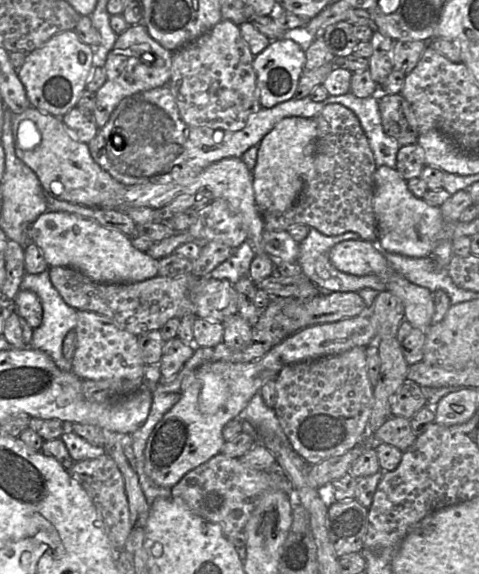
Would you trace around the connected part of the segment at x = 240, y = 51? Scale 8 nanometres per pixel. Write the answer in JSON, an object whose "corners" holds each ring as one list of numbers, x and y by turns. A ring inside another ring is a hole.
{"corners":[[221,19,209,31,172,52,168,86,188,125,239,131,250,115,262,108,253,68,255,56,242,38,239,26,232,21]]}

